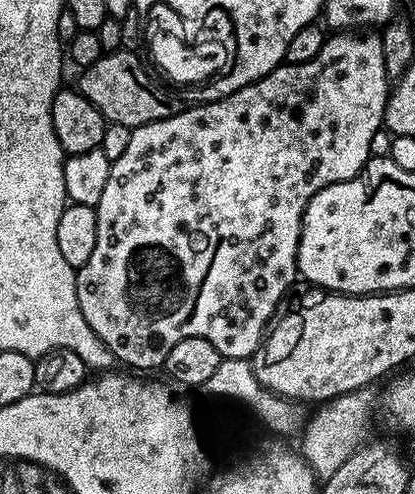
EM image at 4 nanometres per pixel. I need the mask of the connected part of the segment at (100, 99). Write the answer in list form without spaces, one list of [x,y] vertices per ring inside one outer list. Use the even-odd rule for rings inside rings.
[[[117,50],[100,56],[98,62],[79,73],[78,84],[78,91],[98,106],[105,121],[131,129],[170,118],[178,110],[177,97],[151,71],[148,73],[144,69],[143,62],[136,55],[132,50]]]

